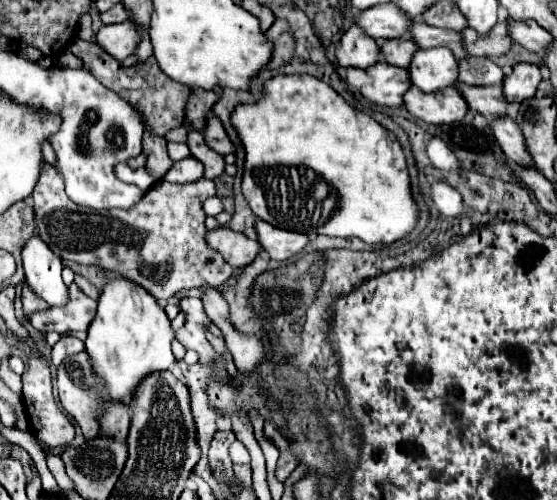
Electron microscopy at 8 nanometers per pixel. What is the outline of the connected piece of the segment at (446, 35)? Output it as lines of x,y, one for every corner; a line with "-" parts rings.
417,19
409,29
411,41
415,41
421,49
429,47
447,47
455,55
455,59
463,59
465,51
461,47
461,35
457,31
449,29
437,29
431,25
425,25
421,19

